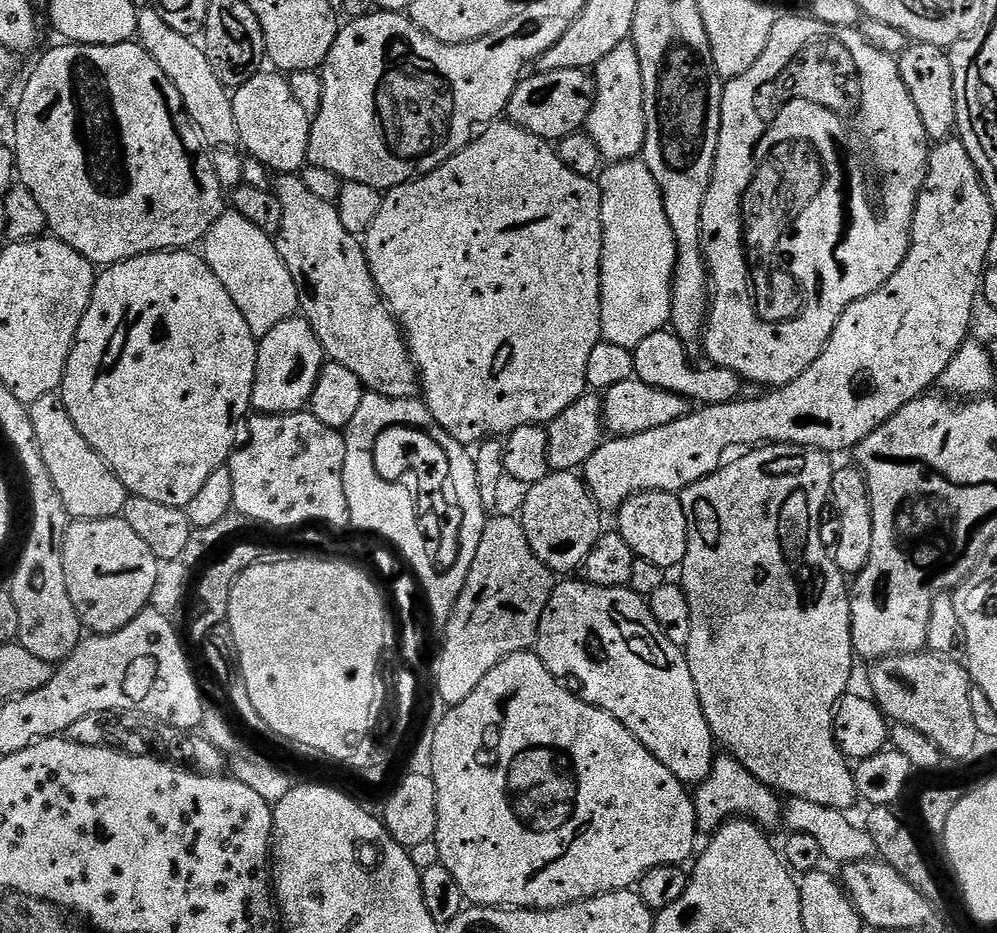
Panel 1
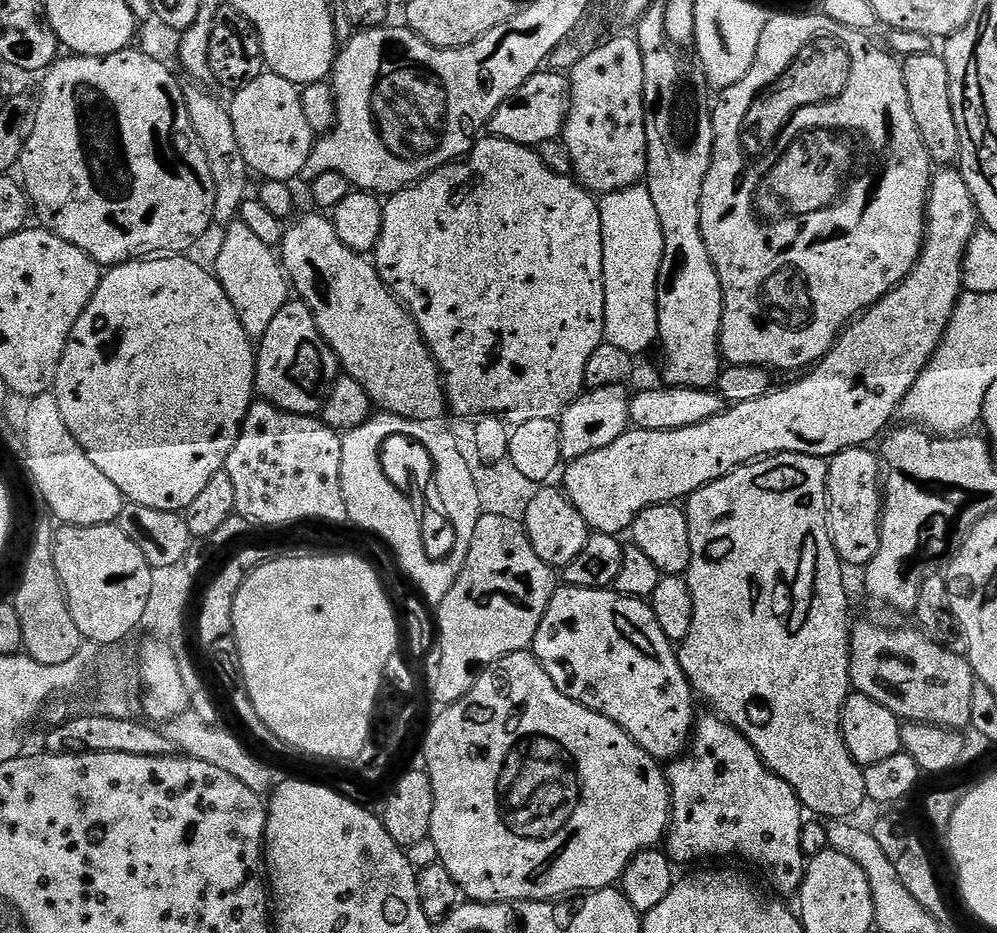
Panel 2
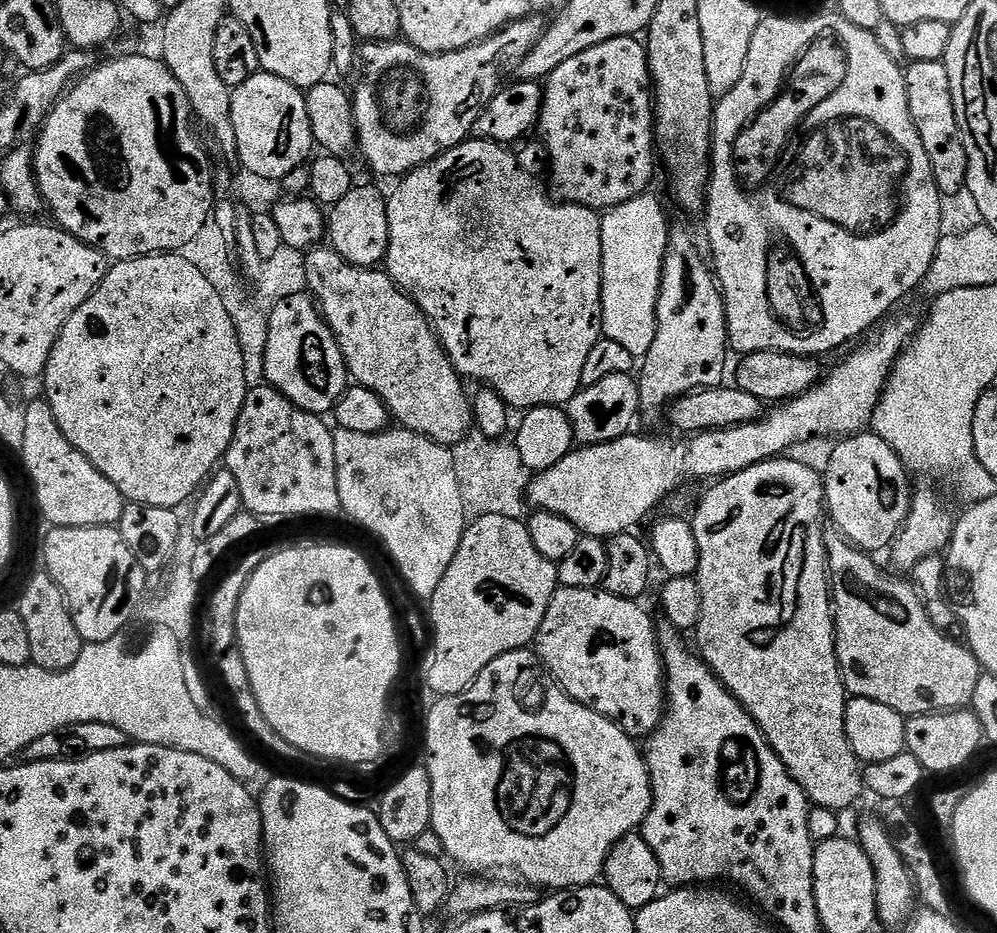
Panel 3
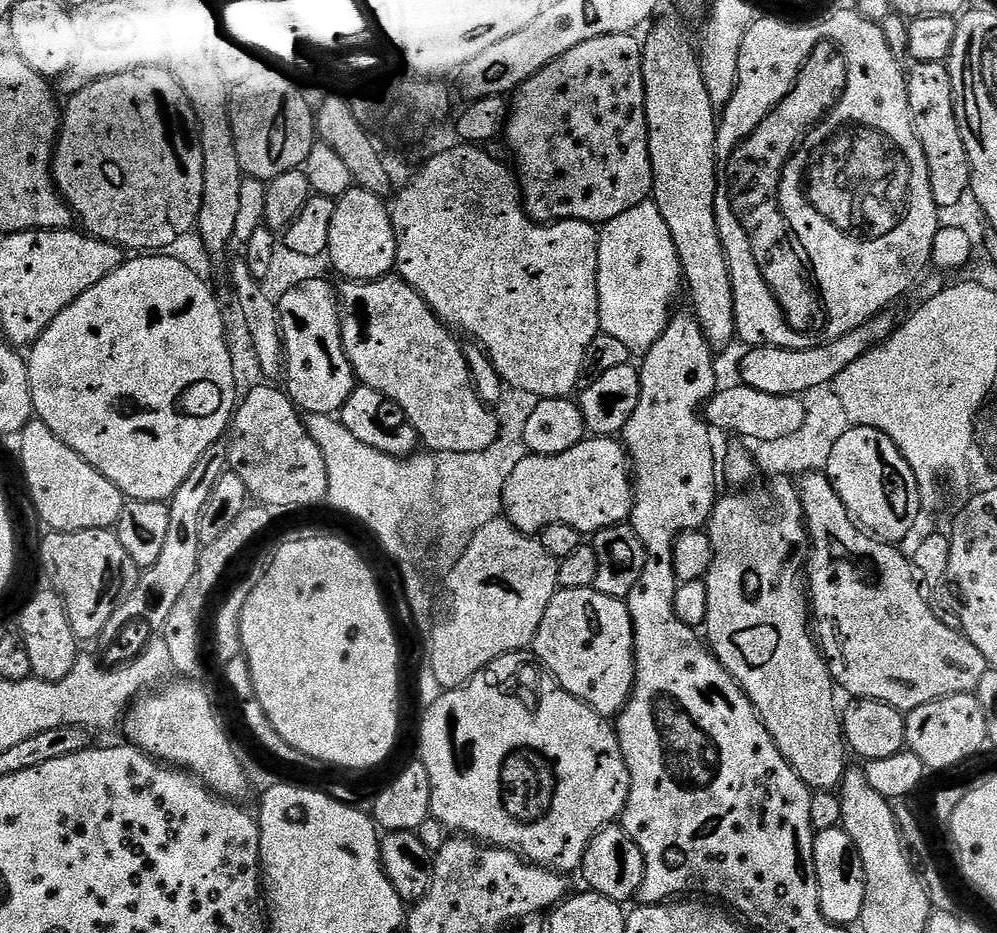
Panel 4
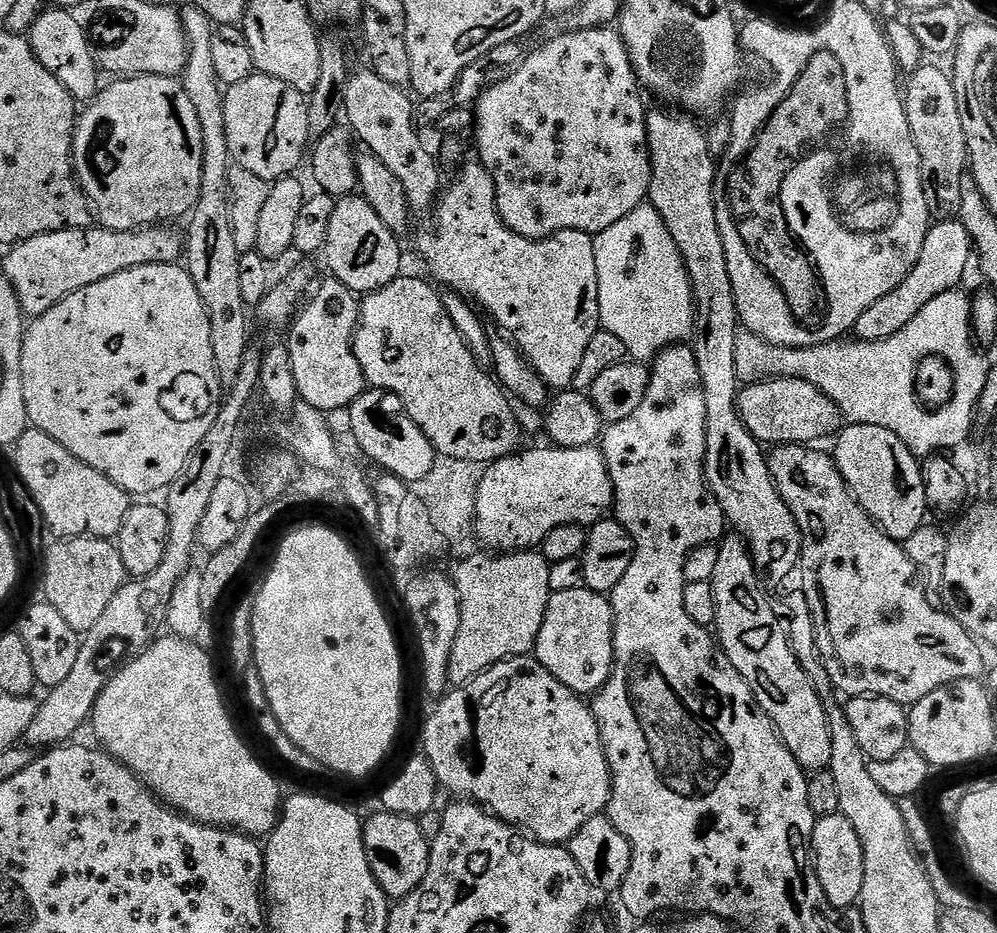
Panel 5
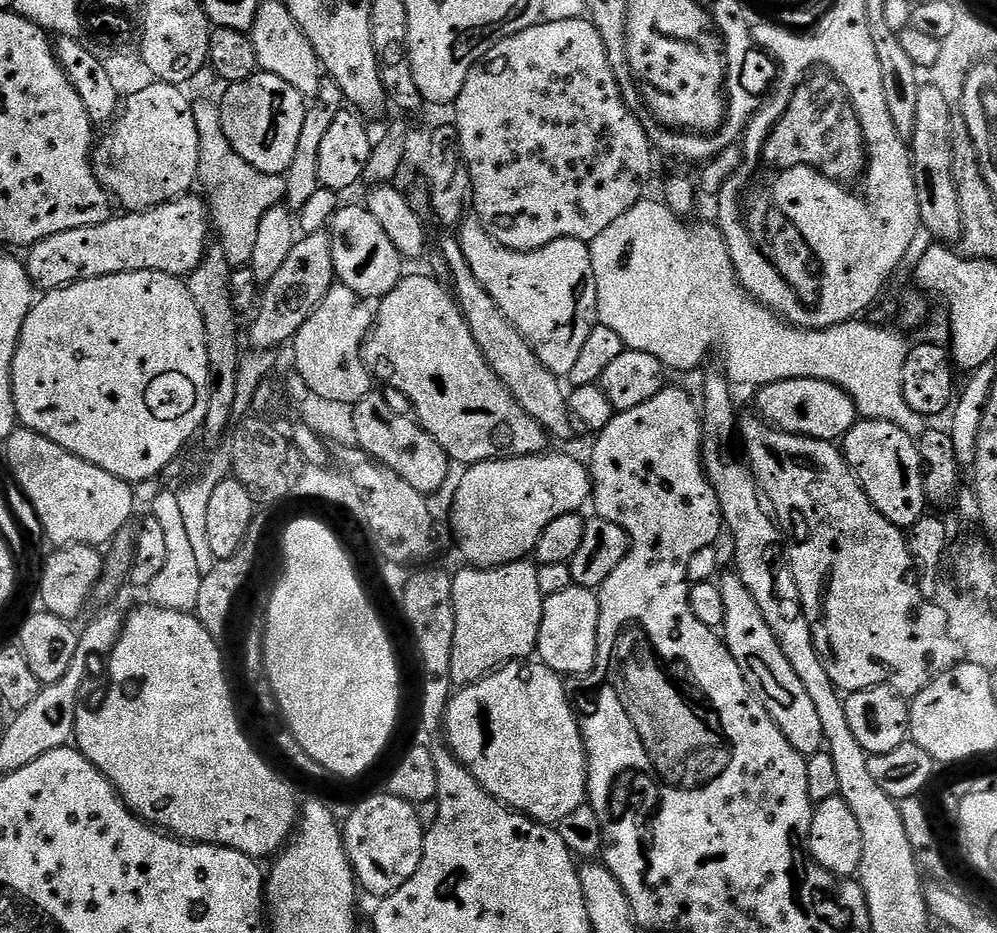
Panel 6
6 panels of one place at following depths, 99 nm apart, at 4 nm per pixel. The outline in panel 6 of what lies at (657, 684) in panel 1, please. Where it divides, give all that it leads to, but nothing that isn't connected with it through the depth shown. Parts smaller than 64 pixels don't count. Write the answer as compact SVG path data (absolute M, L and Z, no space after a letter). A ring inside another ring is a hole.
M575 586L544 597L542 626L538 630L536 652L539 663L561 677L583 678L591 672L598 658L598 614L600 597L593 589Z

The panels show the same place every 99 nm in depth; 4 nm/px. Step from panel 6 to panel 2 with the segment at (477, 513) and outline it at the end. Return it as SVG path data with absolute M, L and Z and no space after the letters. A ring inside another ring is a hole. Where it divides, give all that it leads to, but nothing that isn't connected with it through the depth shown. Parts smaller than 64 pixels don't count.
M959 170L937 171L932 177L932 187L928 189L924 247L920 250L920 257L912 273L867 312L857 316L840 333L832 351L827 352L823 360L804 374L809 376L785 388L769 390L762 398L754 398L754 402L725 407L724 411L714 418L706 418L706 422L698 426L661 432L633 427L610 442L610 446L602 446L602 450L594 450L594 454L582 454L582 458L571 461L567 465L568 469L563 469L564 495L579 510L592 532L605 532L619 537L620 532L627 533L631 529L632 523L647 508L683 501L693 492L753 460L777 456L779 452L831 458L851 448L871 445L871 440L889 427L887 424L891 422L892 416L894 420L899 413L900 403L914 382L918 382L922 370L944 338L944 331L962 295L964 256L977 229L976 203L962 174Z

